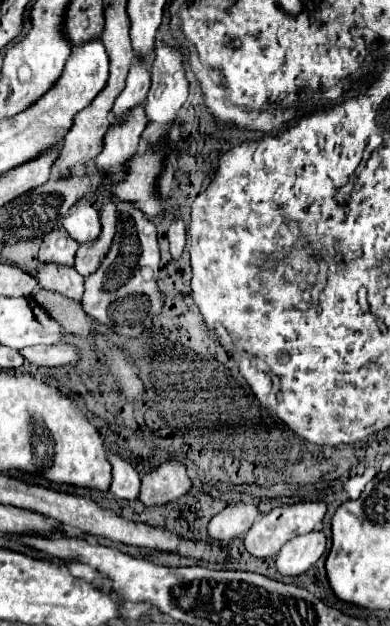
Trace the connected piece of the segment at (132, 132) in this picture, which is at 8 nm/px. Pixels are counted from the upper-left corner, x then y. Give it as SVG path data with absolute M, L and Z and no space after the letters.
M140 105L126 111L124 117L118 123L112 123L108 133L104 135L102 153L96 157L96 165L102 171L108 171L112 181L118 181L122 177L126 159L138 153L140 135L146 129L146 125L148 125L146 111L144 105Z

